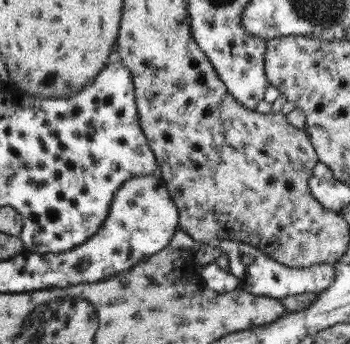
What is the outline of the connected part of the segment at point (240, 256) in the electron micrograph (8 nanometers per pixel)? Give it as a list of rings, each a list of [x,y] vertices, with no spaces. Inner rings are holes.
[[[214,237],[209,242],[202,241],[198,244],[199,246],[208,244],[210,248],[218,248],[220,253],[226,254],[230,274],[238,280],[239,288],[254,296],[279,299],[300,293],[314,293],[317,295],[325,290],[334,278],[334,263],[326,264],[322,262],[322,264],[308,266],[308,268],[292,269],[268,258],[263,251],[243,242]]]

